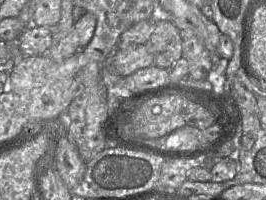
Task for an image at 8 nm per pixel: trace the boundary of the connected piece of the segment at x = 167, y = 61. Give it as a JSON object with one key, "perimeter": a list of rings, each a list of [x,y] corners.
{"perimeter":[[[168,18],[155,21],[155,28],[145,43],[148,51],[154,56],[154,65],[170,70],[182,57],[181,31]]]}

